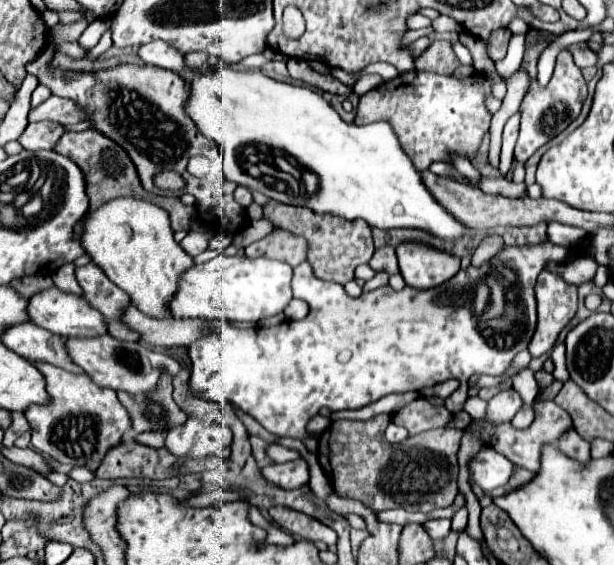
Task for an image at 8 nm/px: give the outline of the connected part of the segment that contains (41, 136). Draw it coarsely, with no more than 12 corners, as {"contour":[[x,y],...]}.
{"contour":[[53,121],[29,123],[19,143],[27,151],[53,149],[67,129]]}

